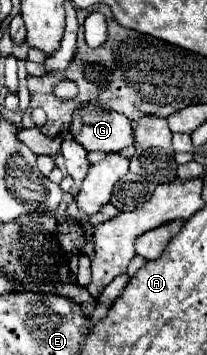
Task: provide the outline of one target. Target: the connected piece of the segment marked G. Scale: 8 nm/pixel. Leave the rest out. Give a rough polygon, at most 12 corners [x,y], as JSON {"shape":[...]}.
{"shape":[[97,103],[79,105],[71,135],[87,151],[135,143],[131,121]]}

